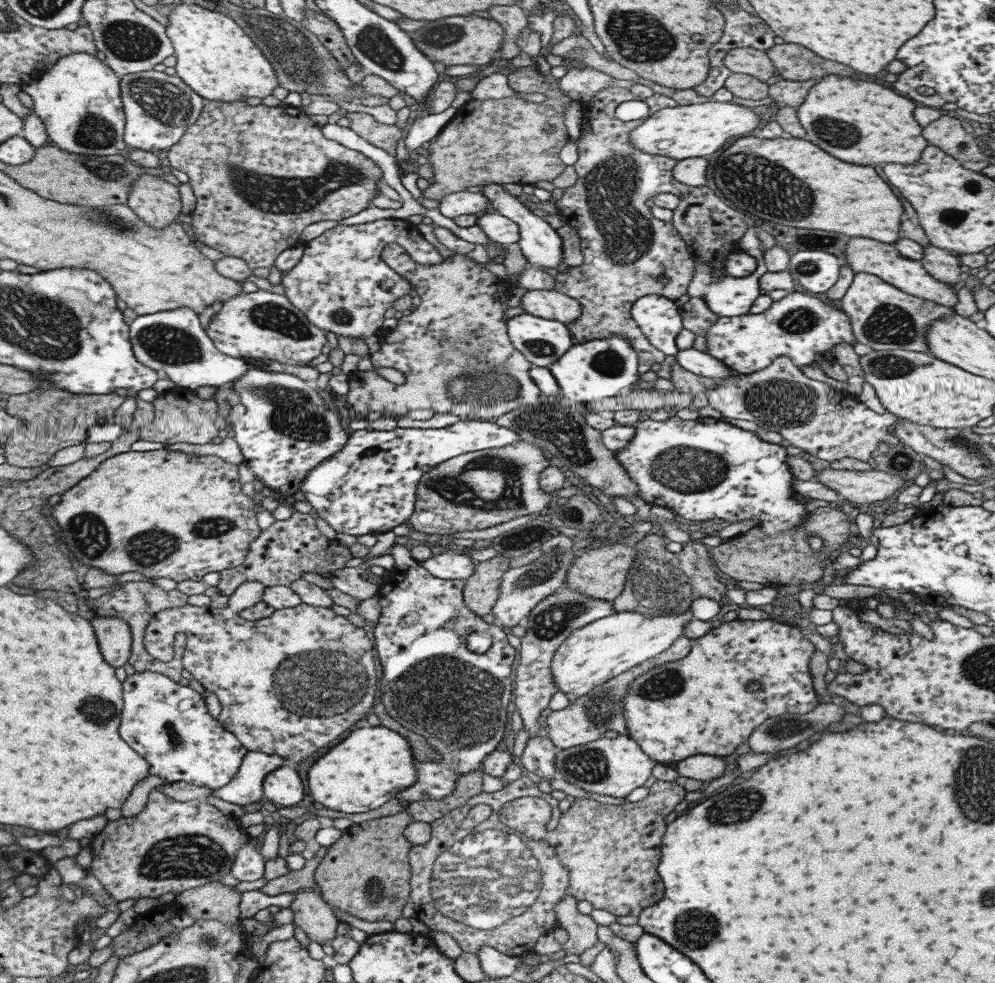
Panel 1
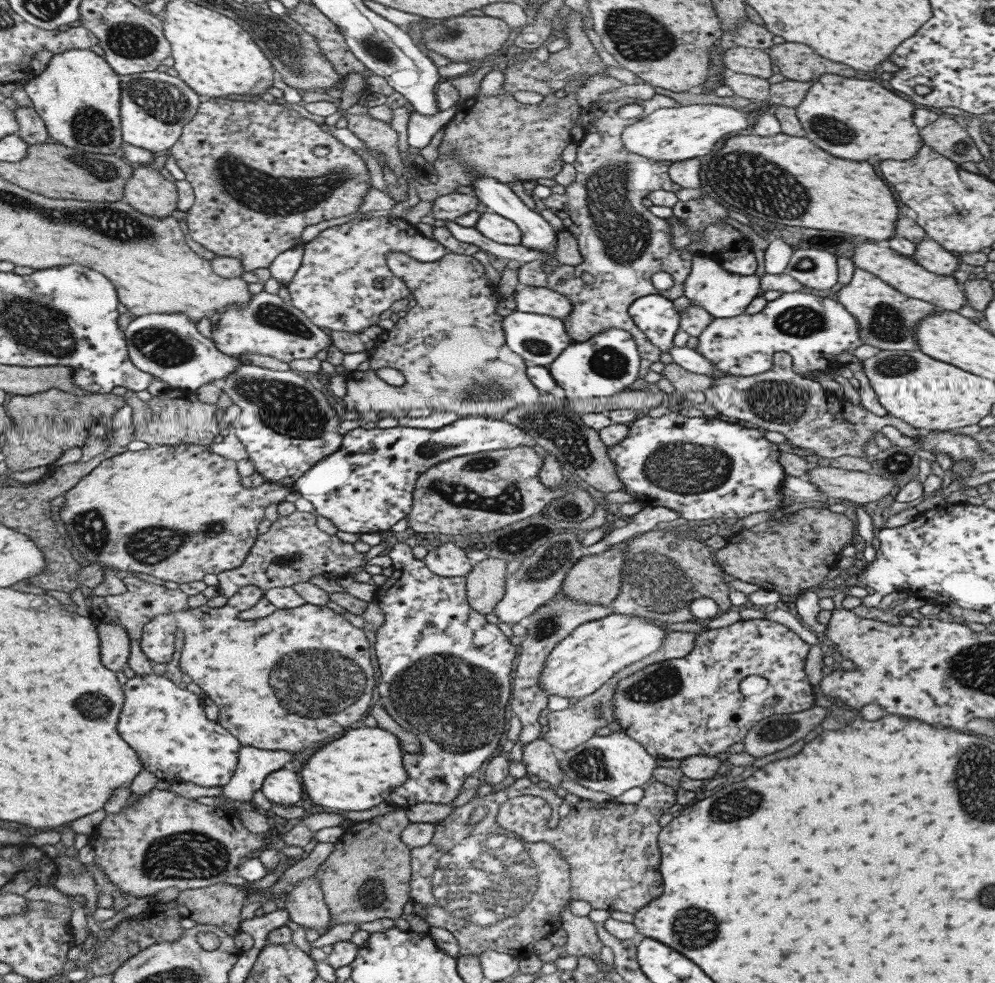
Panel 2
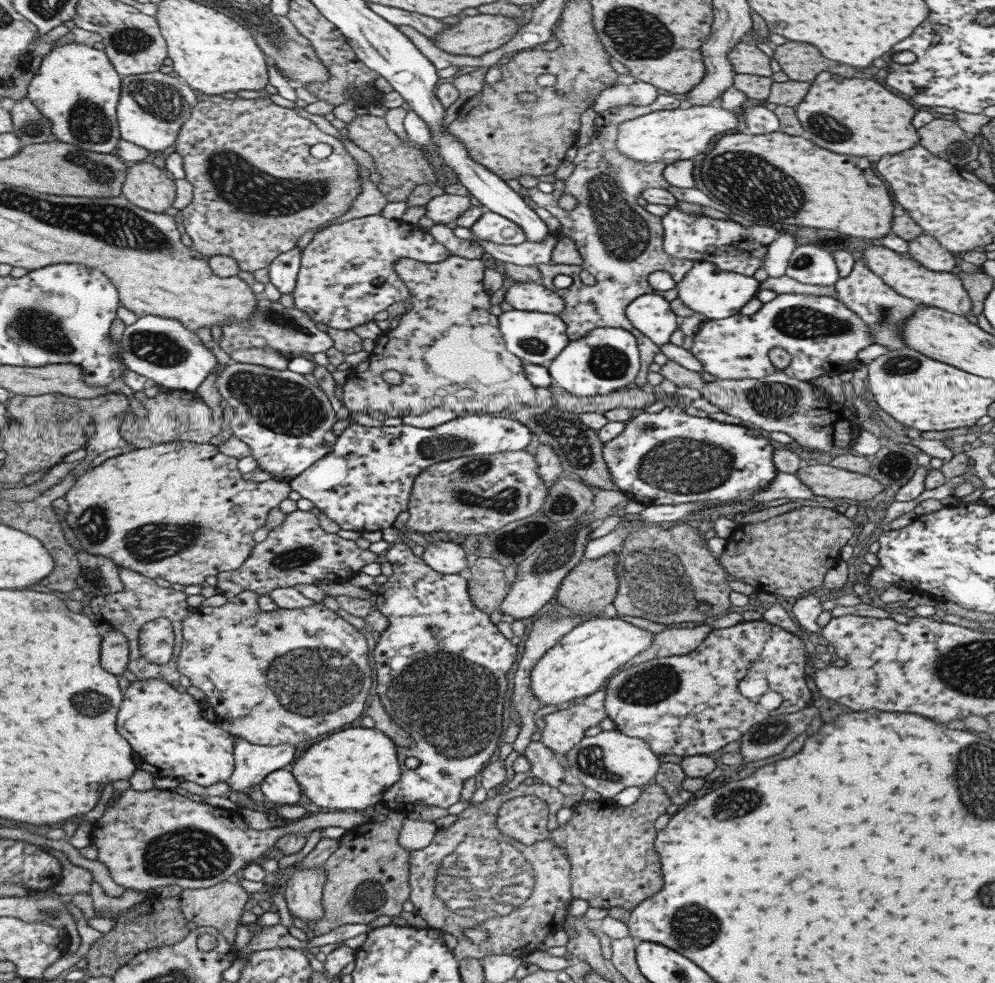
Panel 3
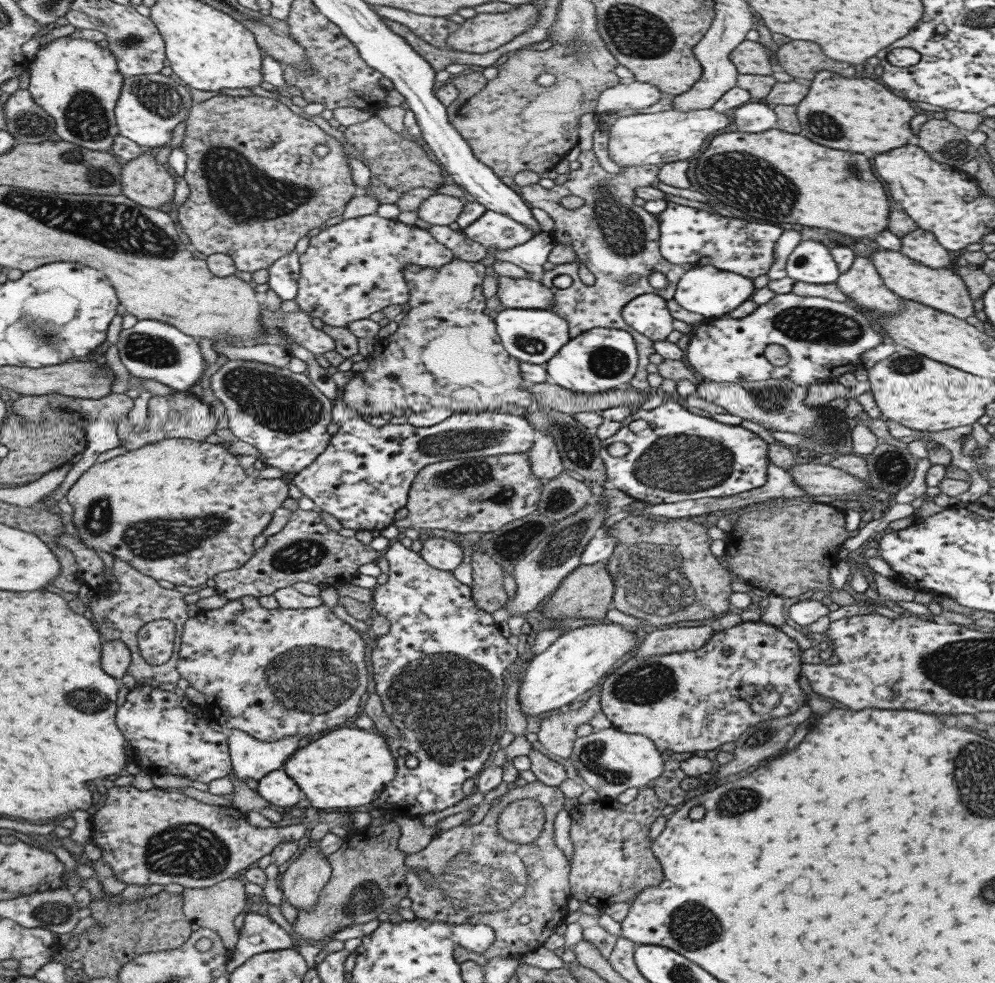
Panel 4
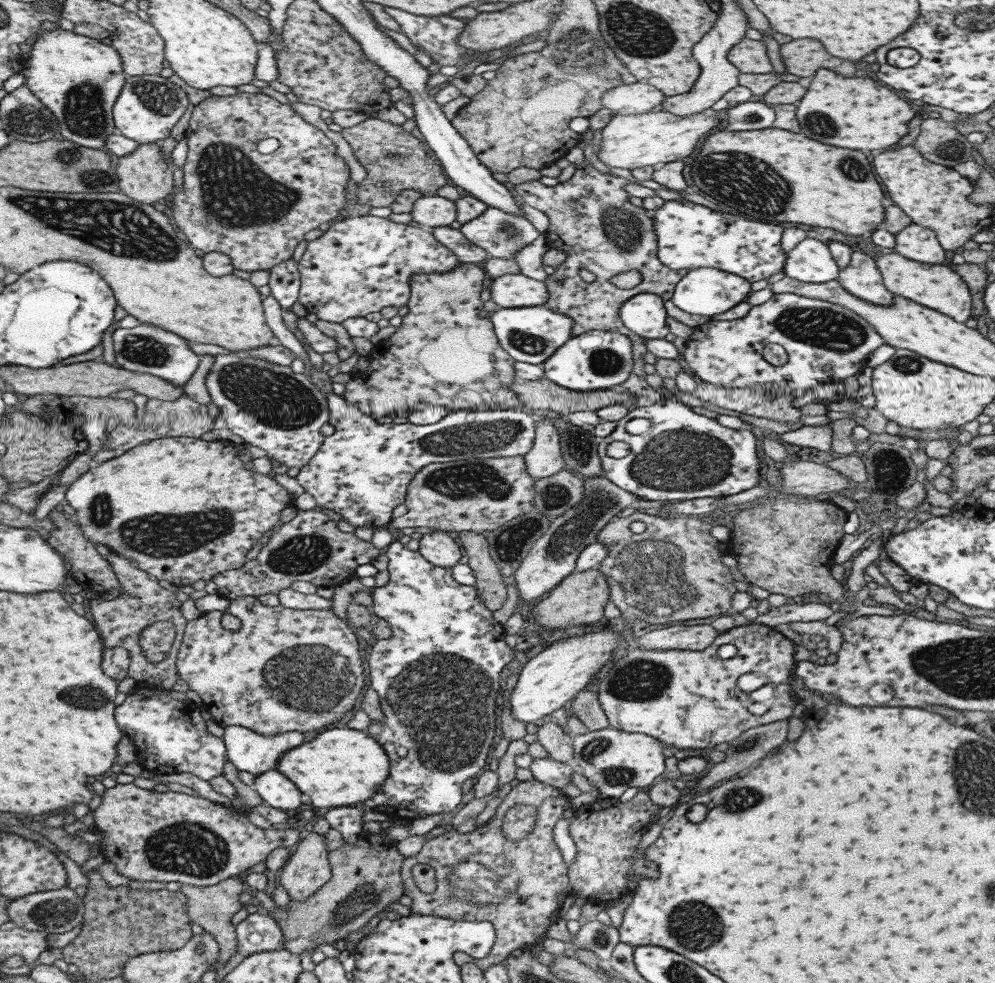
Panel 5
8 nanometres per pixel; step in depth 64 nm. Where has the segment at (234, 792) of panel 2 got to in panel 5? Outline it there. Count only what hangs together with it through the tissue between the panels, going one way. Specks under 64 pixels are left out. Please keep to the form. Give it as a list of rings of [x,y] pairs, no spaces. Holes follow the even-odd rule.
[[[233,725],[224,727],[222,735],[226,757],[231,764],[254,776],[275,769],[281,754],[299,746],[301,740],[303,734],[299,731],[267,736]]]

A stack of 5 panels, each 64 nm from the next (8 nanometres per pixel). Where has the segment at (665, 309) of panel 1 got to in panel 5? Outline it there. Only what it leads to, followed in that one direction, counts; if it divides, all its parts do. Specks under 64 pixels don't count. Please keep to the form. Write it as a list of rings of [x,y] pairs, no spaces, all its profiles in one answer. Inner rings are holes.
[[[651,293],[638,294],[623,302],[618,317],[625,328],[641,339],[663,339],[669,333],[663,302]]]

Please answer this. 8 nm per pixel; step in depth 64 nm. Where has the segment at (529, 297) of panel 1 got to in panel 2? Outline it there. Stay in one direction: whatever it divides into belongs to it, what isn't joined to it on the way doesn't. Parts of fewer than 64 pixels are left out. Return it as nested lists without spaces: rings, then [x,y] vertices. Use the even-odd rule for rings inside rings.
[[[518,286],[513,292],[515,311],[544,314],[555,318],[566,317],[571,310],[570,300],[547,287]]]

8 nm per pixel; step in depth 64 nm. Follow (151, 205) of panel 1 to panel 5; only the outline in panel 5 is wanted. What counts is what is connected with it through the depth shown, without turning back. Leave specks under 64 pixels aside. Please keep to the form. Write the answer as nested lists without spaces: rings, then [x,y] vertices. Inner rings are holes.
[[[160,143],[138,144],[132,153],[117,157],[114,171],[118,176],[119,192],[137,202],[152,205],[157,201],[165,201],[174,192],[170,160],[161,153]]]

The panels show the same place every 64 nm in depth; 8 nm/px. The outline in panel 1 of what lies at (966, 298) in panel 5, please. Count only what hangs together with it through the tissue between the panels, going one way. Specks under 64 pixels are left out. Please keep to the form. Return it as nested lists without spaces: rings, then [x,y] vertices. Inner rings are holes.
[[[850,237],[844,250],[843,261],[849,265],[854,274],[872,274],[905,294],[910,294],[923,300],[930,300],[949,308],[955,306],[957,302],[957,295],[953,292],[953,286],[935,280],[922,267],[920,261],[901,256],[893,243],[887,244],[870,238]]]

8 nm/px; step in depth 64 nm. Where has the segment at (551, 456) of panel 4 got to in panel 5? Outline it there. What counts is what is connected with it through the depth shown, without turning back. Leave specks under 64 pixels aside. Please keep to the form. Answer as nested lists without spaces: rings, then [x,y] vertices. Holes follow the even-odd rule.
[[[540,413],[536,417],[534,423],[535,438],[533,439],[531,448],[522,456],[525,469],[533,479],[553,476],[553,474],[557,474],[559,470],[563,470],[565,467],[560,453],[559,435],[552,423],[547,418],[543,418],[543,415],[544,413]]]

